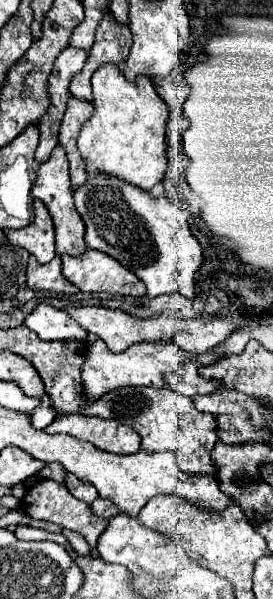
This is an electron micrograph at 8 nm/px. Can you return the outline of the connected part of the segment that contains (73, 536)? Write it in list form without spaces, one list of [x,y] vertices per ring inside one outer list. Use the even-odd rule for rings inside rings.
[[[66,529],[62,531],[62,534],[65,536],[68,542],[70,542],[70,545],[78,554],[81,556],[87,556],[90,554],[91,548],[83,536]]]

